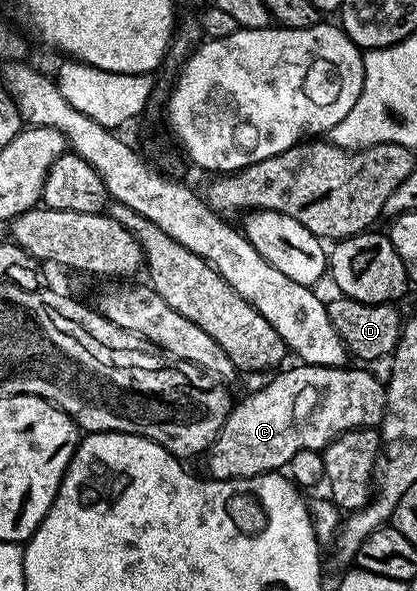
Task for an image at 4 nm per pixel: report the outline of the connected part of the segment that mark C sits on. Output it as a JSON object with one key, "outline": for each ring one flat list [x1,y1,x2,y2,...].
{"outline":[[296,364,290,370,282,369,282,374,274,373,266,386,249,394,241,403,234,405,229,411,227,420,219,432,219,436,209,446,203,461,209,471,210,479,222,482,228,478,254,478,260,474,280,471,288,467,291,456,304,450,324,451,329,443,348,430,363,430,380,427,385,418,385,395,387,386,372,374,372,369,352,370,349,364,343,366,310,366]]}

